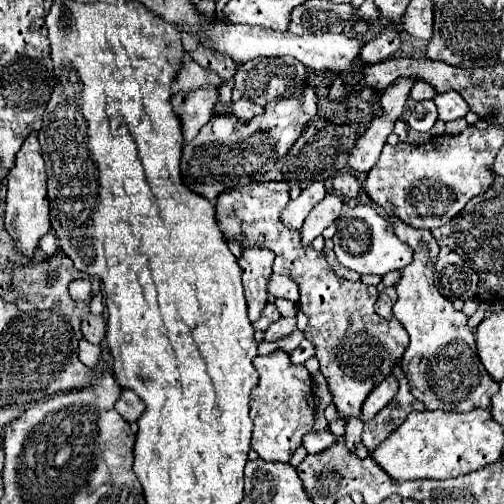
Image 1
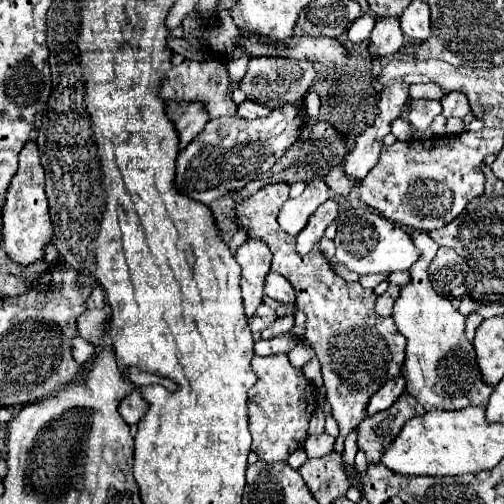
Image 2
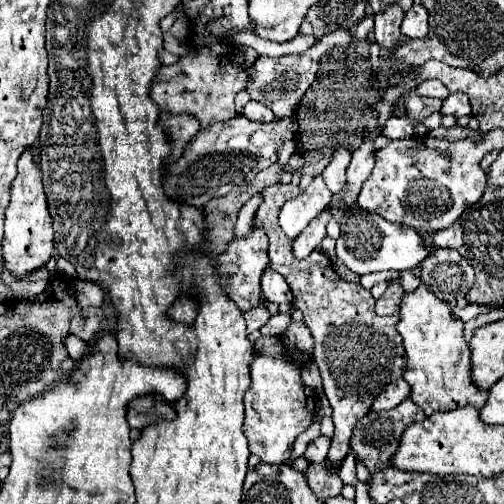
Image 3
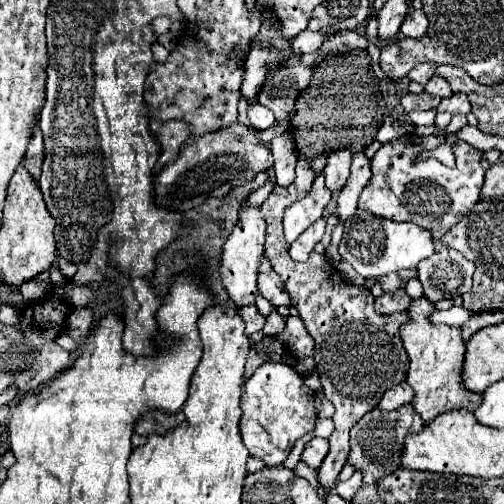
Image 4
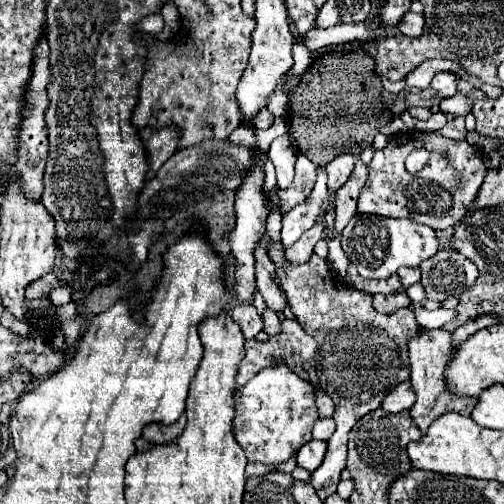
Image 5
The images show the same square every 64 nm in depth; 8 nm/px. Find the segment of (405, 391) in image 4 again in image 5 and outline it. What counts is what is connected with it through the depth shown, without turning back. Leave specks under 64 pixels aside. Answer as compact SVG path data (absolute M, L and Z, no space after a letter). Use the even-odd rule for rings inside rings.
M406 380L388 392L388 396L382 402L382 408L390 414L398 414L398 412L410 408L414 404L414 400L416 400L416 394L414 394L410 382Z

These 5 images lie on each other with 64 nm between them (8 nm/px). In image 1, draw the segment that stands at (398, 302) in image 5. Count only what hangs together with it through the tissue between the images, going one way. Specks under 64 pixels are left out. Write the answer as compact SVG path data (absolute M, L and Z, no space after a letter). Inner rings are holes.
M394 286L390 288L384 288L378 296L378 302L376 302L376 312L382 316L382 318L394 318L392 316L392 304L396 302L396 290Z

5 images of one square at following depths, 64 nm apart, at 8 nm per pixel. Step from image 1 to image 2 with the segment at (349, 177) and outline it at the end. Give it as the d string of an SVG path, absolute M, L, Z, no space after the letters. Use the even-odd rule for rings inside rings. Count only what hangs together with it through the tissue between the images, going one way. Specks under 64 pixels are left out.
M342 166L332 168L332 170L326 174L324 180L326 180L328 188L330 188L334 194L338 194L338 196L348 196L348 194L354 190L354 182L346 176L346 172L344 172Z

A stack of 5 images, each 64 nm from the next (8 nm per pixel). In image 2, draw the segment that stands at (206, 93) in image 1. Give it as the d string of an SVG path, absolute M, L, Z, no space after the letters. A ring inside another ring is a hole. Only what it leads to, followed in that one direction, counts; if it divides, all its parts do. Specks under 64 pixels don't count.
M166 104L166 112L180 136L180 150L184 150L208 122L204 104Z

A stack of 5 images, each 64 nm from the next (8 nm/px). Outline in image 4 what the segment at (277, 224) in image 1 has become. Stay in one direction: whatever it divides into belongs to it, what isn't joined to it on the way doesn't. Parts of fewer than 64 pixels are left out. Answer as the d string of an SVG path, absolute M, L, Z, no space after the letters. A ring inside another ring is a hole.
M300 160L300 170L294 182L286 188L276 186L270 192L266 200L268 260L272 262L272 268L278 272L288 294L292 296L292 306L300 312L300 318L306 330L316 340L316 352L314 352L316 370L320 374L320 382L326 398L336 408L332 416L336 428L328 438L330 452L318 470L320 484L332 488L350 452L350 444L348 444L350 428L366 412L374 410L374 406L378 404L380 396L386 390L390 390L394 384L406 378L408 354L404 352L398 328L400 324L404 324L404 320L408 320L408 312L380 316L374 310L374 296L370 294L370 290L364 286L354 286L354 284L350 286L348 282L344 282L326 254L312 252L304 264L294 262L288 256L288 242L284 240L284 234L282 234L282 214L292 202L300 200L310 190L312 180L314 180L314 172L310 170L310 164L306 160ZM358 324L364 324L364 326L358 326Z

